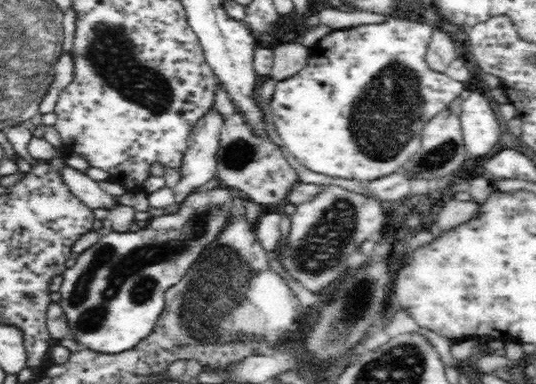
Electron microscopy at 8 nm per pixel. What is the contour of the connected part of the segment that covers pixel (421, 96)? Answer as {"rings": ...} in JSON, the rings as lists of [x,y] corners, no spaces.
{"rings":[[[395,16],[389,17],[385,23],[365,23],[365,25],[355,25],[355,27],[347,29],[333,30],[324,35],[314,47],[308,49],[310,56],[307,65],[299,73],[277,81],[269,102],[273,113],[275,131],[281,137],[283,145],[289,149],[289,153],[292,153],[299,159],[301,165],[305,165],[311,171],[333,177],[343,177],[343,179],[357,179],[360,182],[373,181],[391,175],[403,167],[409,158],[421,149],[424,124],[441,112],[443,108],[447,108],[447,105],[457,99],[459,93],[468,86],[464,82],[452,79],[446,72],[433,71],[427,65],[424,57],[433,32],[434,29],[428,24],[405,20],[403,17],[400,19]]]}

